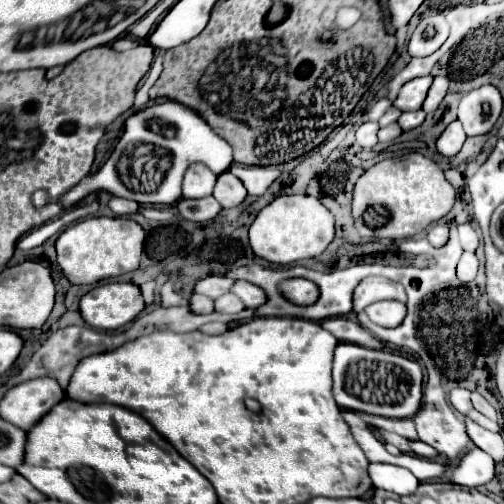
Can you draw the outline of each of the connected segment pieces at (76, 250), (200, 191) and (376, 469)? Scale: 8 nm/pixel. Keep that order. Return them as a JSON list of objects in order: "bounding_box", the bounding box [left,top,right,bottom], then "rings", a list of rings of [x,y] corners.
[{"bounding_box":[57,218,145,284],"rings":[[[85,218],[57,238],[57,262],[71,284],[97,284],[139,268],[145,232],[129,218]]]},{"bounding_box":[183,164,215,198],"rings":[[[193,164],[183,178],[183,198],[205,198],[213,192],[215,186],[215,174],[203,166],[203,164]]]},{"bounding_box":[369,464,419,496],"rings":[[[371,464],[369,476],[373,480],[375,488],[395,492],[399,496],[409,496],[417,490],[419,480],[413,478],[413,474],[401,466],[393,464]]]}]

